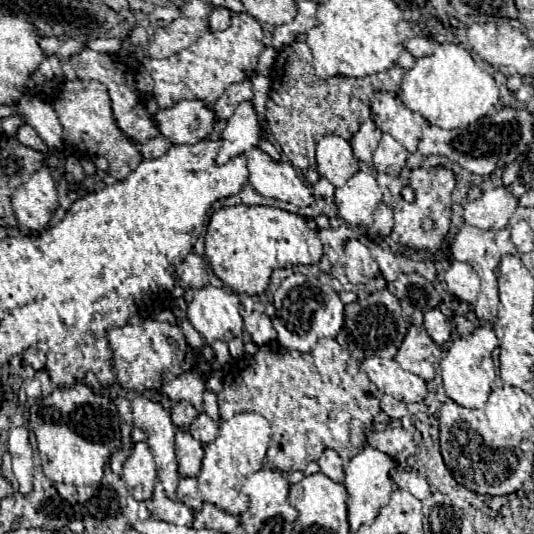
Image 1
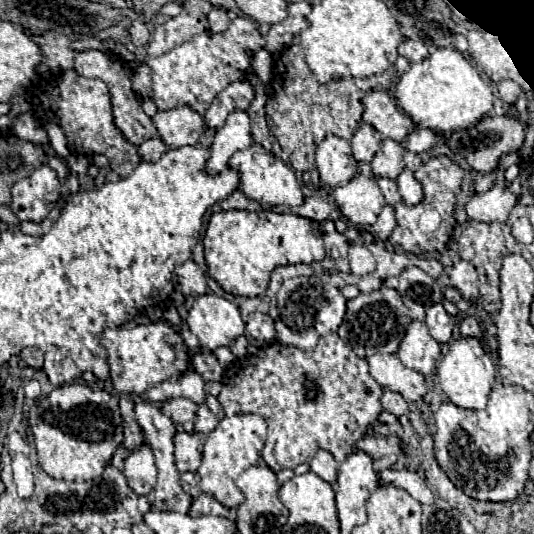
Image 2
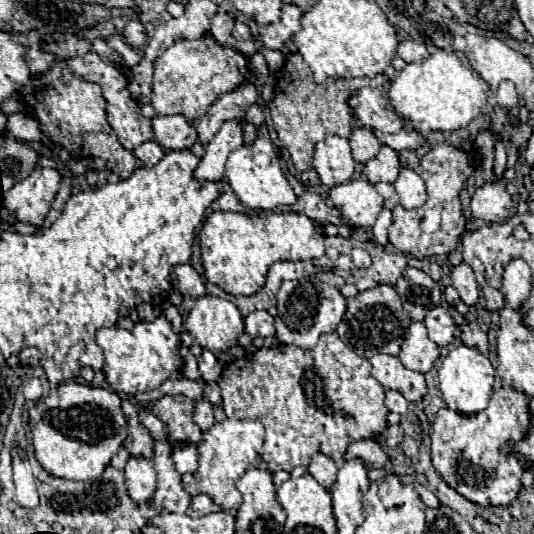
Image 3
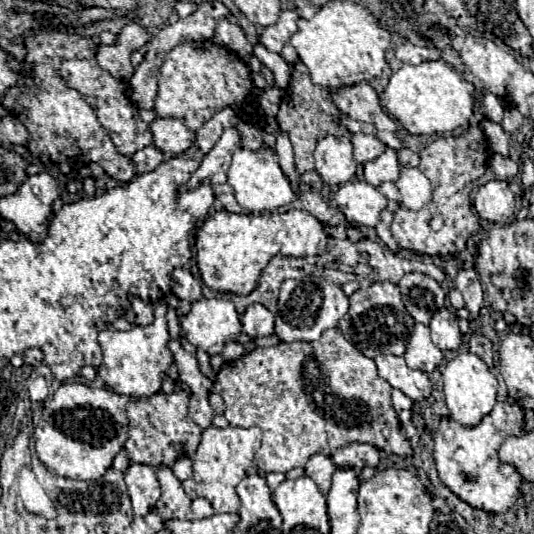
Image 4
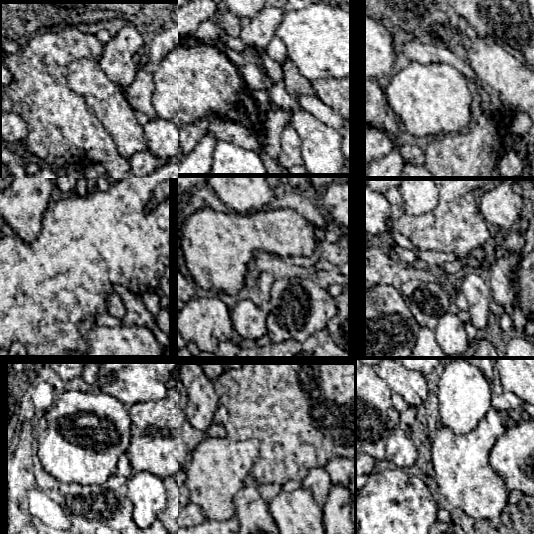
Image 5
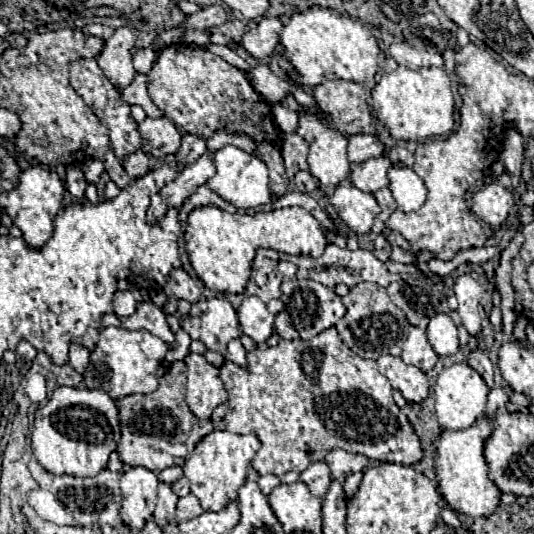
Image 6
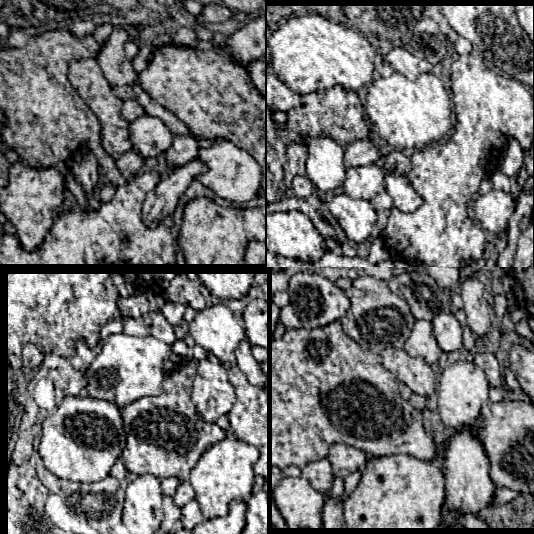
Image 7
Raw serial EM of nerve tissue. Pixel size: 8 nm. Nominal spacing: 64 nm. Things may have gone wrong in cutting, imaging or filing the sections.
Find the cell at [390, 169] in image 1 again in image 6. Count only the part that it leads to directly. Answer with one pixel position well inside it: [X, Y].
[371, 177]

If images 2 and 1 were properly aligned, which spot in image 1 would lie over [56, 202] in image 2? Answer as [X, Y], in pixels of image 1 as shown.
[54, 209]

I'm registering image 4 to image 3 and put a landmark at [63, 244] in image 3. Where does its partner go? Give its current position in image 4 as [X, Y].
[62, 248]

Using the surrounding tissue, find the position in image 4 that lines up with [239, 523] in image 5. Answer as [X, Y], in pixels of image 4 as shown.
[241, 516]

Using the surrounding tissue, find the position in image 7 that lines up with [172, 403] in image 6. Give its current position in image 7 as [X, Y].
[179, 409]

